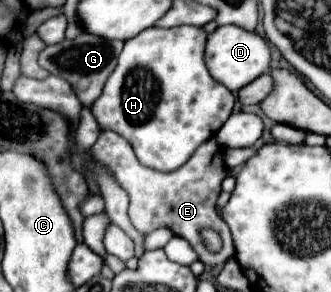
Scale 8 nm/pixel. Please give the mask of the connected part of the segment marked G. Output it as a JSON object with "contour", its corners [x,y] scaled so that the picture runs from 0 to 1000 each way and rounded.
{"contour":[[[242,116],[224,137],[193,137],[181,151],[163,158],[139,158],[121,178],[121,226],[139,233],[151,253],[193,267],[199,281],[211,281],[218,308],[230,315],[236,342],[248,349],[254,370],[278,370],[284,342],[308,322],[314,281],[326,274],[326,260],[344,247],[356,185],[369,171],[369,137],[314,137],[278,116]]]}

